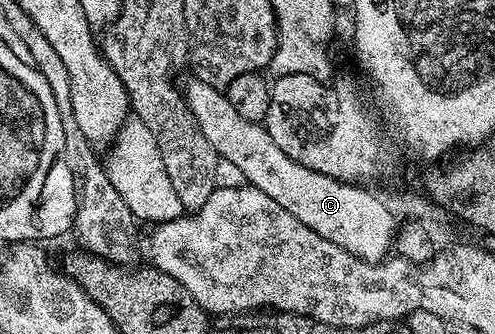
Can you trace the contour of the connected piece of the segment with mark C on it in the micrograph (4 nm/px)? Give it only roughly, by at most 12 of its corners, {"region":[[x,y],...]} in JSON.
{"region":[[224,90],[181,92],[246,184],[357,259],[392,252],[378,192],[301,167]]}

